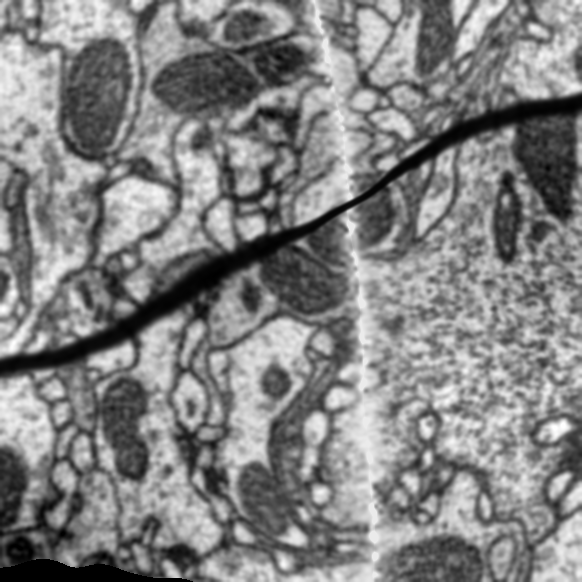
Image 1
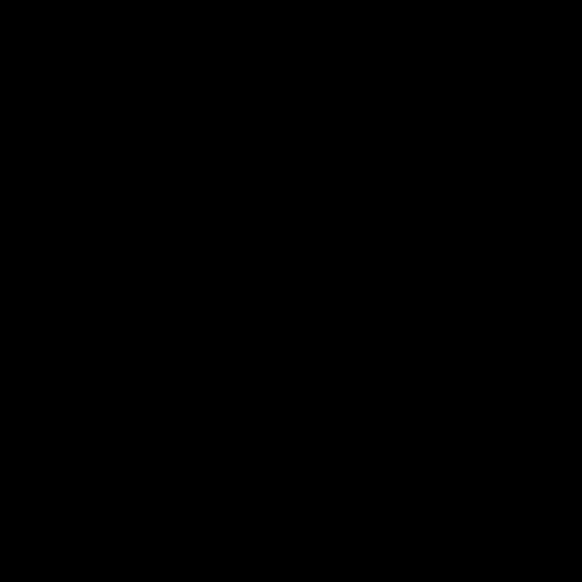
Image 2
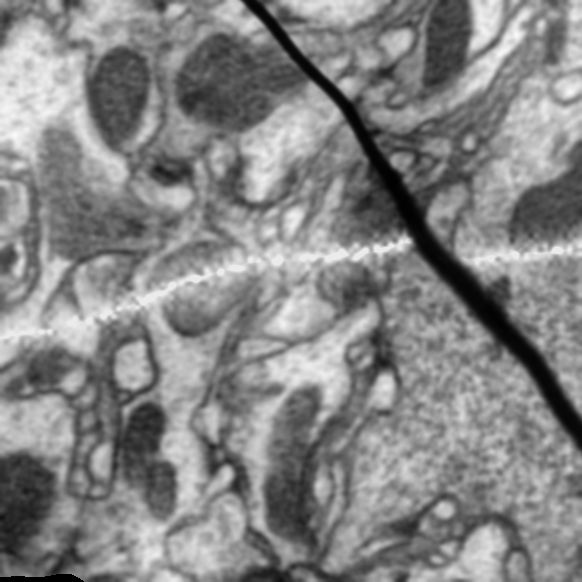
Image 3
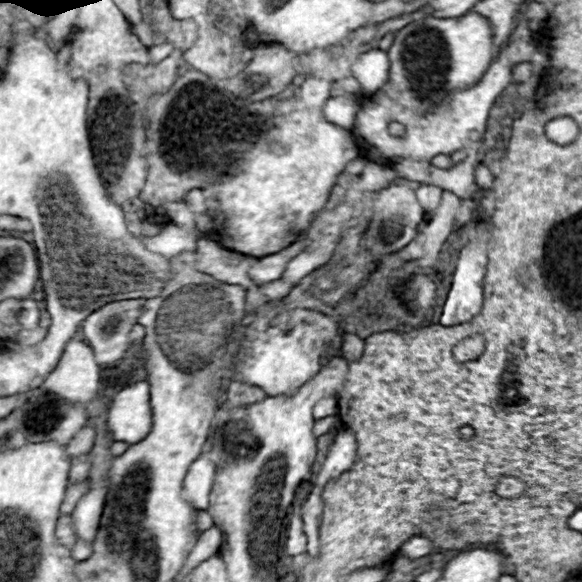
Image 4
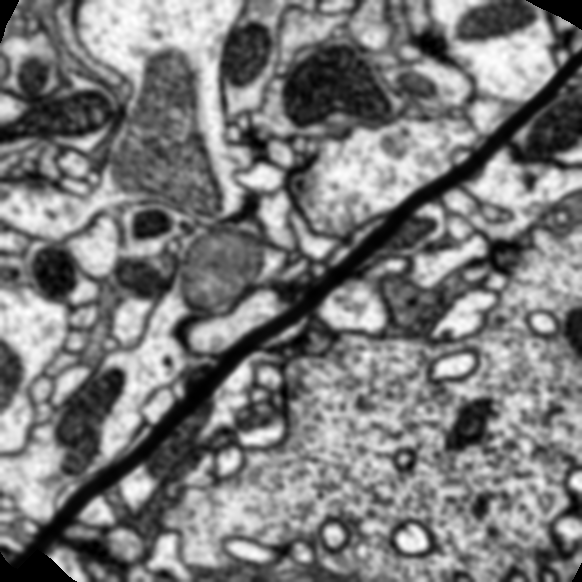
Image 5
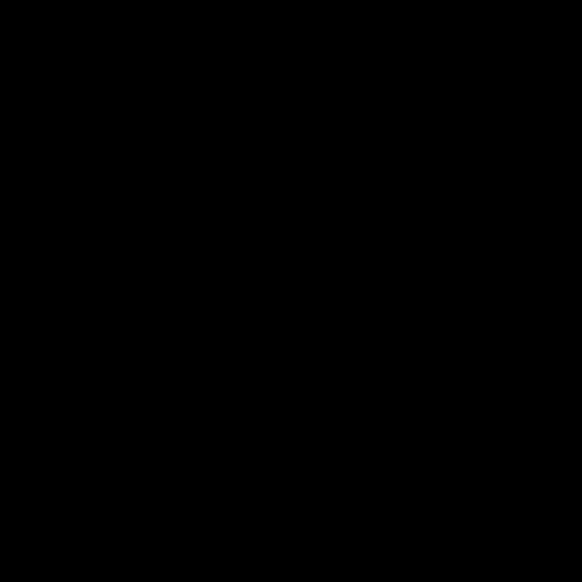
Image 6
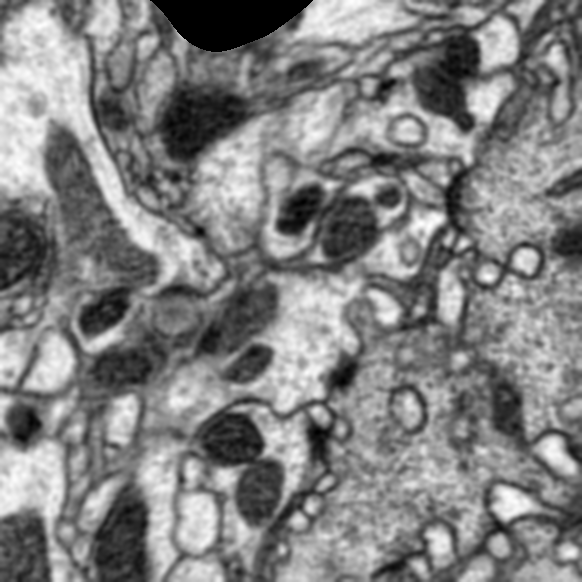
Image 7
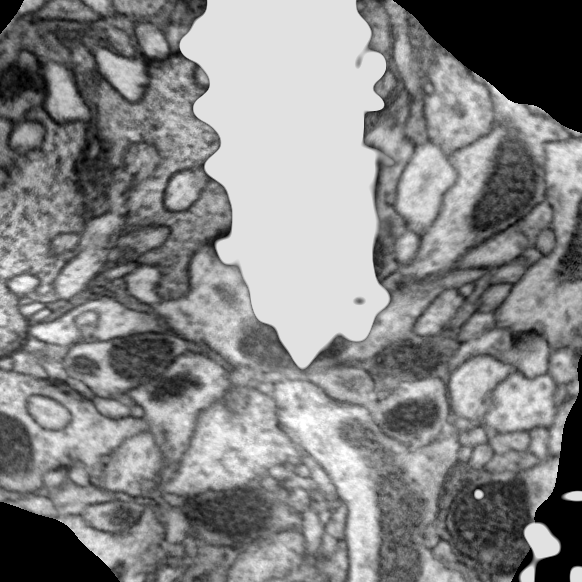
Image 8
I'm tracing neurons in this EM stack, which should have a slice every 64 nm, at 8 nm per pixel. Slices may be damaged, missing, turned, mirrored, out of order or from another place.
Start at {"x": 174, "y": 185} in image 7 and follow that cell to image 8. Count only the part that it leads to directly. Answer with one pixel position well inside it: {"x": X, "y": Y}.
{"x": 298, "y": 500}

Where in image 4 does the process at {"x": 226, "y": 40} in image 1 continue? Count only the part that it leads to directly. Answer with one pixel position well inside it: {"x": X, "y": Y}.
{"x": 271, "y": 70}

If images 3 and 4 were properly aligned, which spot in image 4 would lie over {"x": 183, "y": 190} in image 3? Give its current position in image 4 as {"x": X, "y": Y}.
{"x": 171, "y": 239}

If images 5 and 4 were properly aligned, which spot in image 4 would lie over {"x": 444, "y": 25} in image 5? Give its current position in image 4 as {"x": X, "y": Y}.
{"x": 251, "y": 16}

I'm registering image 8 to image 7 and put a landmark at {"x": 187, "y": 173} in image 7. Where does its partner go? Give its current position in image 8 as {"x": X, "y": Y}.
{"x": 265, "y": 477}

